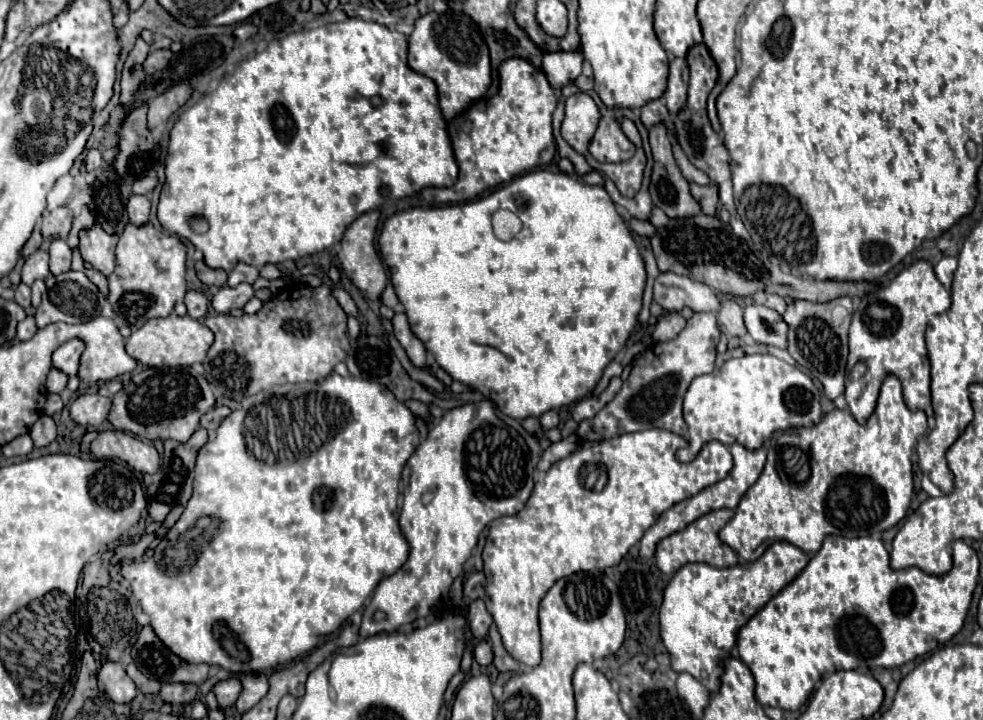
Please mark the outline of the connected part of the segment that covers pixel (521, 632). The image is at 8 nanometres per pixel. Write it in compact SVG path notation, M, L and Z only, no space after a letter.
M654 427L617 435L593 447L579 449L569 457L557 461L545 473L545 477L535 483L529 501L517 515L499 517L491 523L483 549L483 573L487 579L485 605L497 623L507 653L513 659L531 667L541 661L537 611L543 595L559 577L567 577L577 571L589 572L617 565L625 557L625 553L643 537L647 527L651 527L659 519L663 511L691 495L697 495L701 489L729 475L733 467L733 457L727 445L719 441L709 441L691 463L679 463L675 459L675 451L687 444L684 437Z

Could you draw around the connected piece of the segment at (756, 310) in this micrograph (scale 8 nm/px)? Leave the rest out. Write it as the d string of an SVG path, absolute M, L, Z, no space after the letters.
M753 303L743 309L743 321L753 341L767 347L787 349L787 323L777 311Z

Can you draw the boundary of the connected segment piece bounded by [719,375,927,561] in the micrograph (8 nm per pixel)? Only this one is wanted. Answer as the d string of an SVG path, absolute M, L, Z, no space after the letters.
M887 375L877 407L867 423L855 423L849 409L833 409L817 425L787 429L767 441L767 463L761 477L747 489L737 505L733 519L719 531L723 543L735 549L745 561L755 561L775 541L789 541L813 555L827 535L843 537L879 537L897 525L909 509L913 495L911 453L921 435L927 435L927 417L923 411L911 411L901 393L901 381Z

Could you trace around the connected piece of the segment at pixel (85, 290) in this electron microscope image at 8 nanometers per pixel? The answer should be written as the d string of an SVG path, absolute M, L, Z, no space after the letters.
M67 271L61 273L57 277L49 277L47 281L47 301L49 303L41 303L37 307L35 319L37 319L37 327L47 327L51 323L63 321L63 323L85 323L95 319L101 313L99 307L99 289L87 279L87 275L83 271Z

